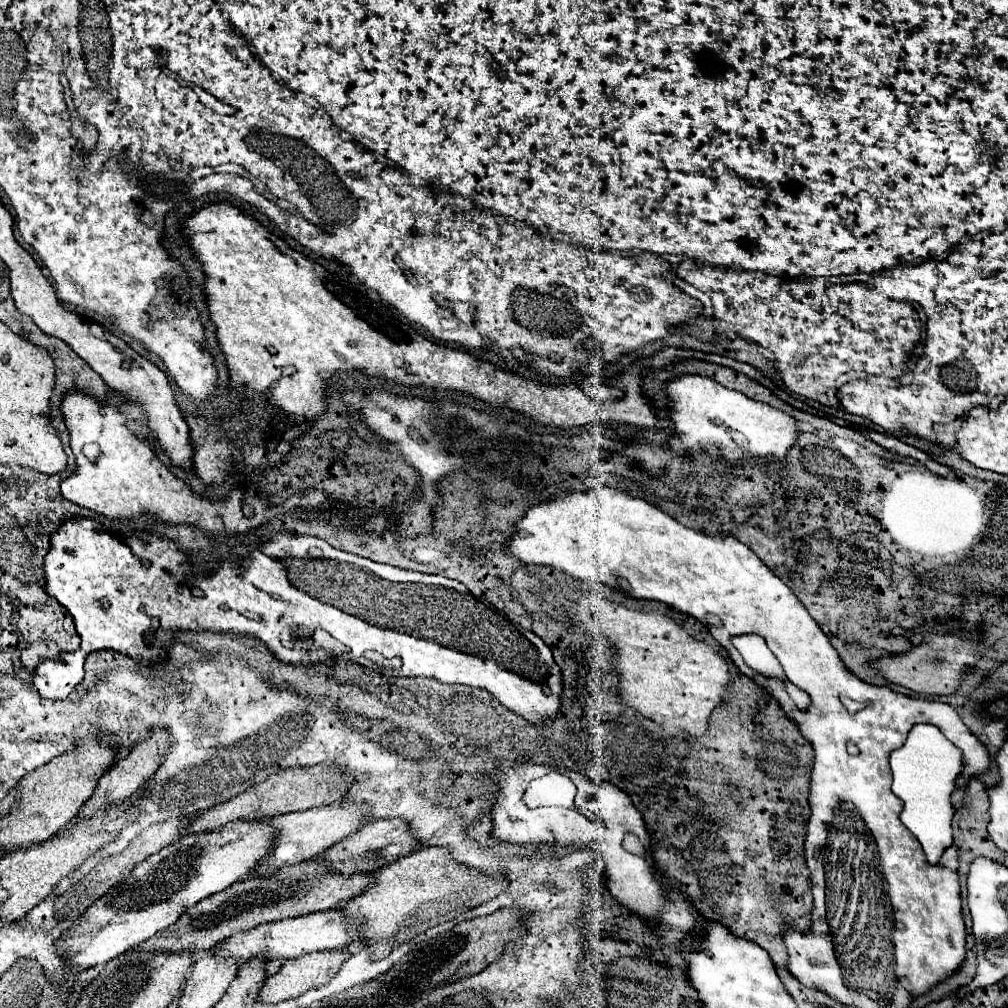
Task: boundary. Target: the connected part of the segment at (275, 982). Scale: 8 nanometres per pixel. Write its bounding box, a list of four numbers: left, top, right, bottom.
[259,950,351,1004]

